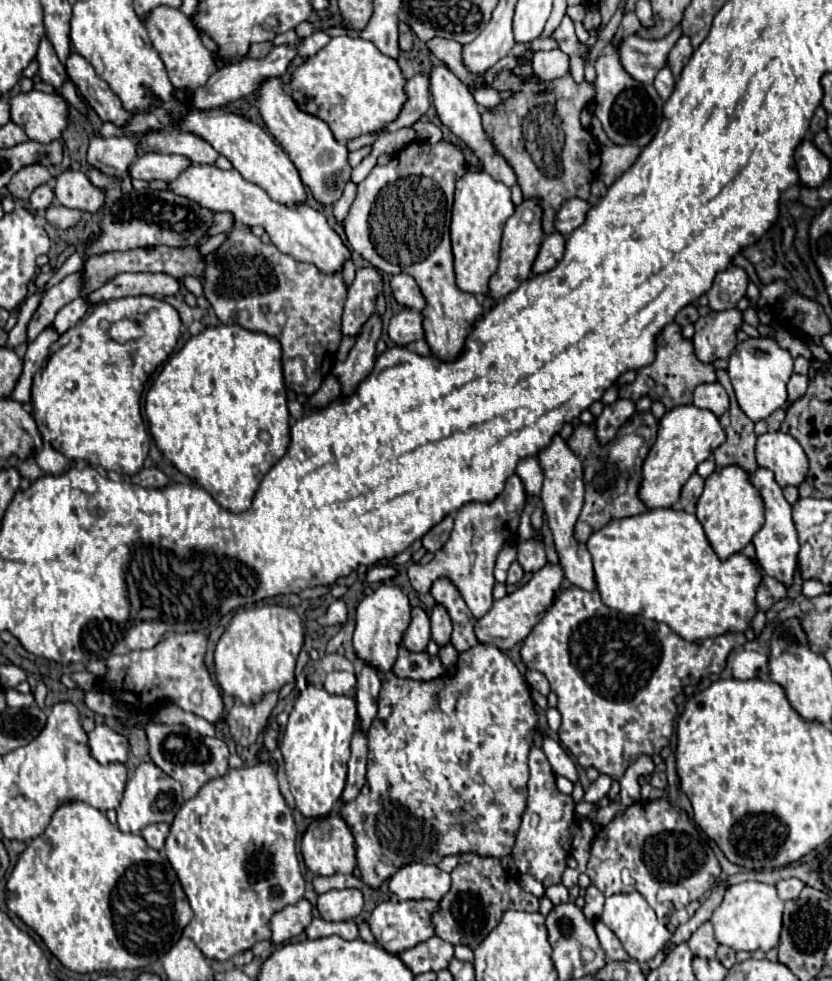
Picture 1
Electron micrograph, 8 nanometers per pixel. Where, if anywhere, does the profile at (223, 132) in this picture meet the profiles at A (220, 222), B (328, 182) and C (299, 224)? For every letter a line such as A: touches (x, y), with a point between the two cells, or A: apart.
A: apart
B: touches (287, 156)
C: touches (265, 190)

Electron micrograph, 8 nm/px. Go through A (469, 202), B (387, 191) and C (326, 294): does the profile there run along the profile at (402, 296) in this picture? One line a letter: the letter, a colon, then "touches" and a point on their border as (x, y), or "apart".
A: apart
B: touches (416, 283)
C: apart

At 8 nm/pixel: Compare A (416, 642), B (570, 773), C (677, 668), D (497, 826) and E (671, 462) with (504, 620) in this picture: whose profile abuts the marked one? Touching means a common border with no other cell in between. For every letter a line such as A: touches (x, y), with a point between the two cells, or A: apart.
A: apart
B: apart
C: touches (543, 615)
D: touches (494, 645)
E: apart

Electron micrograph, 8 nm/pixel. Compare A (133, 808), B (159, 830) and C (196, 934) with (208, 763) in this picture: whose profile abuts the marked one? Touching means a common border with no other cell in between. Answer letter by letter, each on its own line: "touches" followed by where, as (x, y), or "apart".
A: touches (169, 776)
B: apart
C: touches (205, 783)

